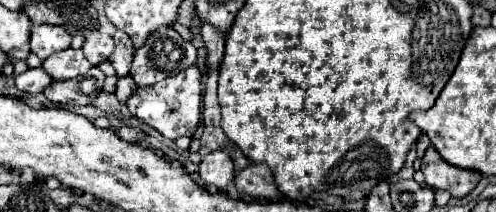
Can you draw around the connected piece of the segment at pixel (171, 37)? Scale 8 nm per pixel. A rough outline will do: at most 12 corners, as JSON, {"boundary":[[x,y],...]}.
{"boundary":[[174,29],[150,35],[130,77],[154,85],[194,65],[196,47]]}

